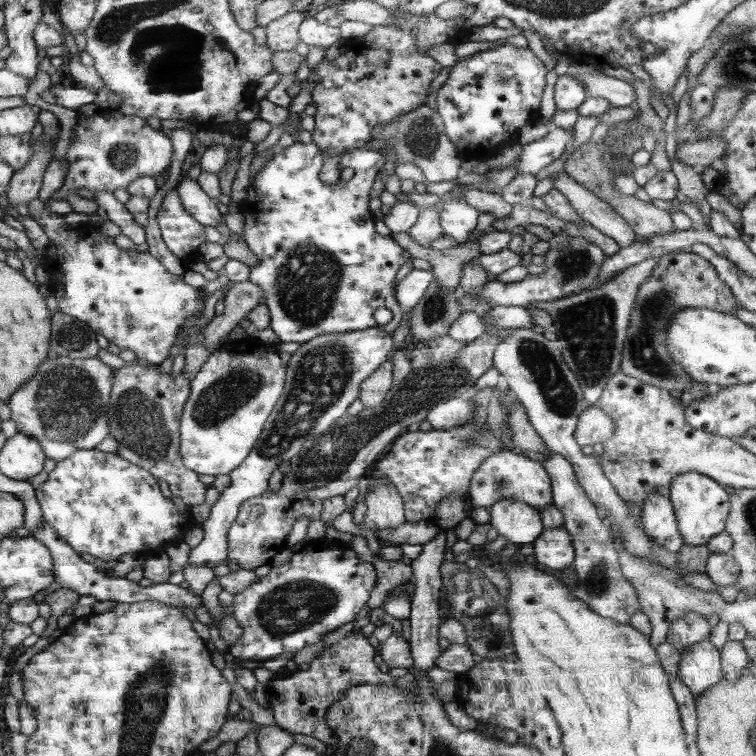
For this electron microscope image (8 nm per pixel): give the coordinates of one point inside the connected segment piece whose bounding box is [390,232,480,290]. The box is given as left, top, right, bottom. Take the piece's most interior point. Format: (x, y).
(447, 264)

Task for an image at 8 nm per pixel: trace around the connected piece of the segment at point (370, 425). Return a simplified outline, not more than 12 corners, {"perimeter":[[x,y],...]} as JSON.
{"perimeter":[[494,335],[411,371],[303,443],[243,502],[228,560],[252,571],[344,496],[438,402],[493,368]]}

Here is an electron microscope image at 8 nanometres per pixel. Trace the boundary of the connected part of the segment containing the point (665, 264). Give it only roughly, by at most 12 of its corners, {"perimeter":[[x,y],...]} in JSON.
{"perimeter":[[700,254],[662,255],[638,287],[619,370],[682,393],[667,326],[738,299]]}

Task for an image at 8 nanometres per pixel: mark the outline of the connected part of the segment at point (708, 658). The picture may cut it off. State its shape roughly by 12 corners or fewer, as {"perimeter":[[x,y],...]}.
{"perimeter":[[709,639],[680,653],[680,678],[694,698],[722,681]]}

